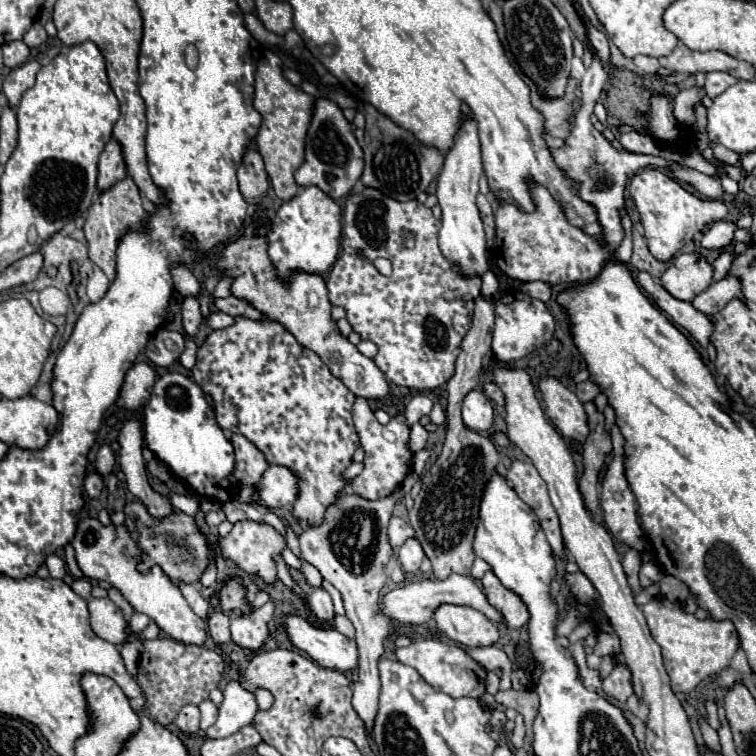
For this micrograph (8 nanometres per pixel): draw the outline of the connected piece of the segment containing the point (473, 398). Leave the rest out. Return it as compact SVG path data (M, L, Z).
M471 390L463 400L463 422L475 432L487 432L493 426L491 400L481 390Z

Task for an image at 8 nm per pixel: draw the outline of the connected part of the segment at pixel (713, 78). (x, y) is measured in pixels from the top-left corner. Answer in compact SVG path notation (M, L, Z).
M709 72L707 80L705 80L705 92L707 92L707 96L715 98L721 92L725 92L729 86L733 86L735 82L737 80L727 72Z

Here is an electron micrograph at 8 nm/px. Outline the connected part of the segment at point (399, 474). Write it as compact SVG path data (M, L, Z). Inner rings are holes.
M357 398L353 404L353 422L357 428L361 446L365 448L365 460L363 460L365 468L355 480L351 480L351 488L355 490L355 494L359 494L361 498L367 498L367 500L385 498L393 492L393 488L397 488L405 480L405 476L411 470L411 456L413 454L405 446L409 440L409 428L405 426L405 418L403 418L403 414L397 414L395 420L391 420L387 426L383 426L377 422L367 400ZM393 450L395 450L395 458L393 458Z

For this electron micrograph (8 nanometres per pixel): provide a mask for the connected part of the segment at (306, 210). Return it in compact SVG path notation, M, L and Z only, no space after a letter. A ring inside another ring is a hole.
M305 186L293 200L285 202L273 216L273 226L267 234L269 258L277 272L287 276L291 270L325 274L340 251L341 206L317 186Z

